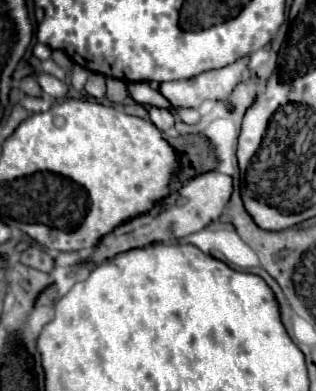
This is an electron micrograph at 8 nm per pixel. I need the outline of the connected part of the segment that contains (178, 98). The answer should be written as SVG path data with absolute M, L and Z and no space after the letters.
M248 56L218 68L202 72L188 80L162 82L160 92L174 108L198 108L204 100L226 100L234 86L242 80L242 72L248 66Z

